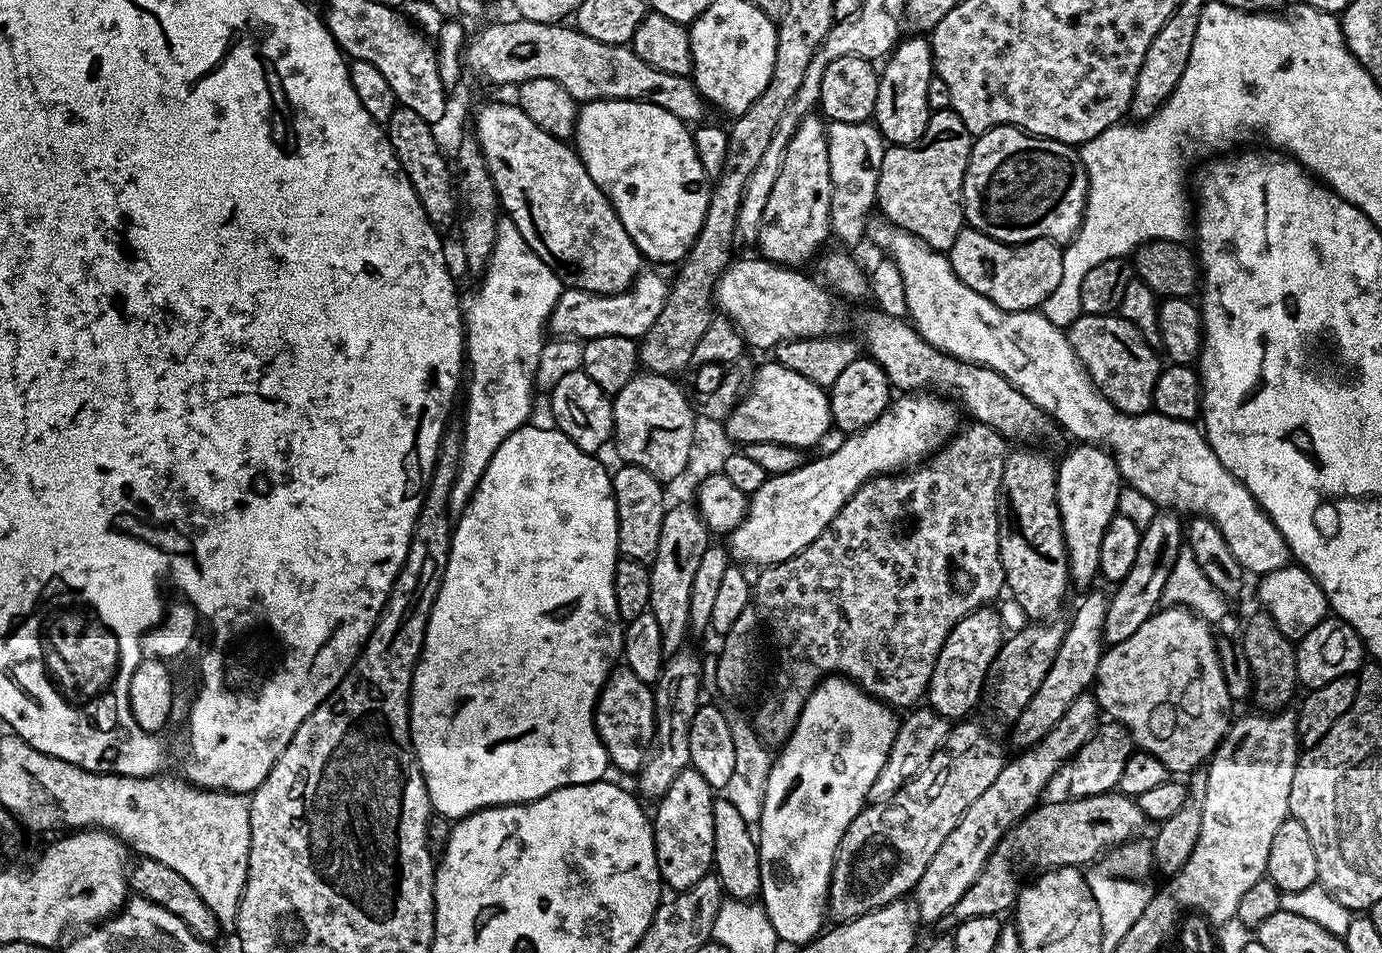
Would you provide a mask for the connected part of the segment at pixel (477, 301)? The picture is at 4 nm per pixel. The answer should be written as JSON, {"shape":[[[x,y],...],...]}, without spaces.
{"shape":[[[507,218],[497,223],[496,245],[482,279],[480,293],[466,308],[468,413],[462,427],[460,467],[452,487],[451,503],[457,506],[468,503],[497,444],[529,423],[546,325],[562,291],[562,281],[555,270],[530,250],[526,238]]]}

